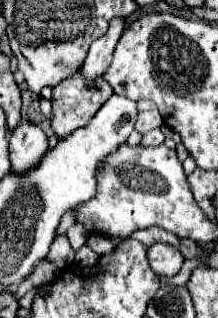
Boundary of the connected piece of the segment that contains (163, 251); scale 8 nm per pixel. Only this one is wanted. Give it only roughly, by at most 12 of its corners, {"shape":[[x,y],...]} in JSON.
{"shape":[[169,243],[149,247],[157,275],[177,275],[185,257]]}

